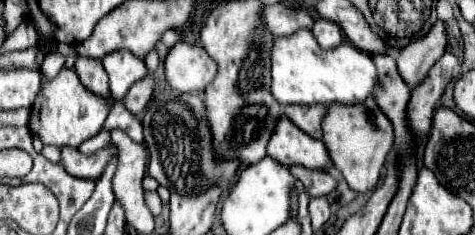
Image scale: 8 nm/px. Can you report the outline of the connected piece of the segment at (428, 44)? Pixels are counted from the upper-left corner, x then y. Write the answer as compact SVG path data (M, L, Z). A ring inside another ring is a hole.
M437 22L427 36L411 42L397 54L399 74L409 86L419 84L429 72L429 66L433 66L435 60L439 60L441 54L445 54L445 50L447 50L445 24Z

